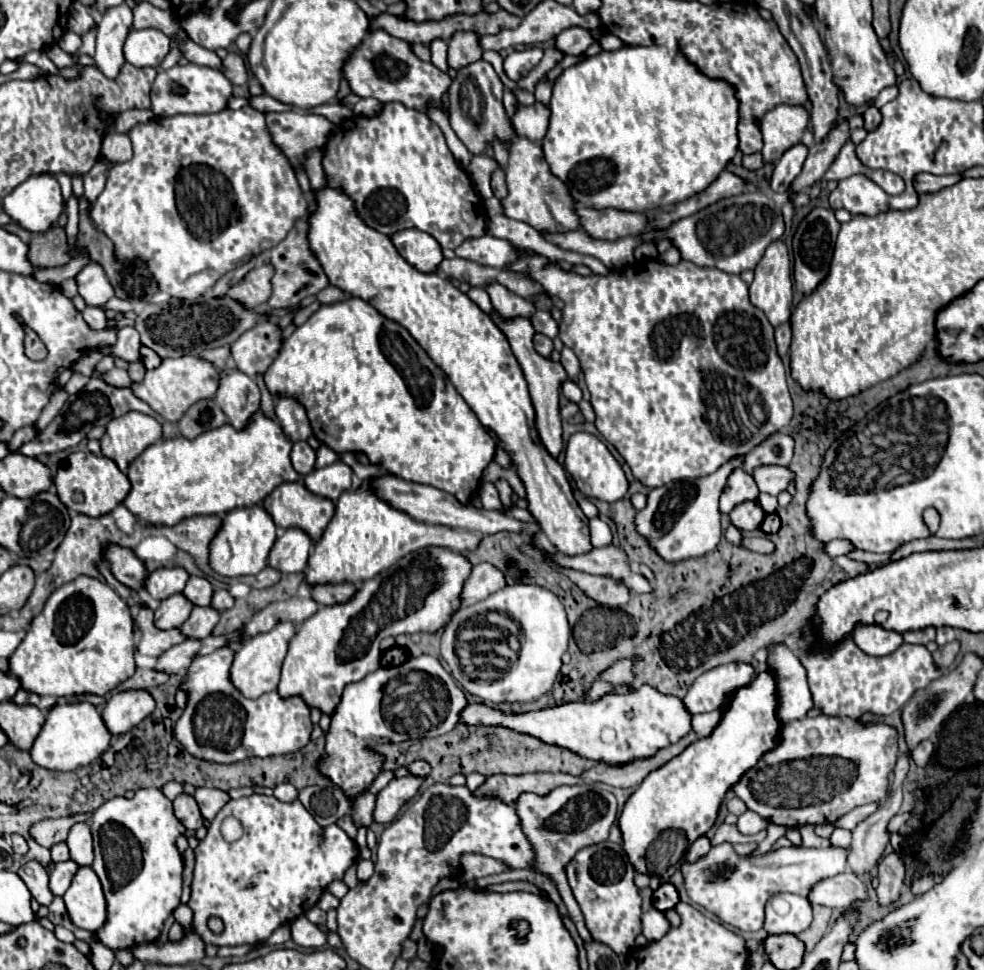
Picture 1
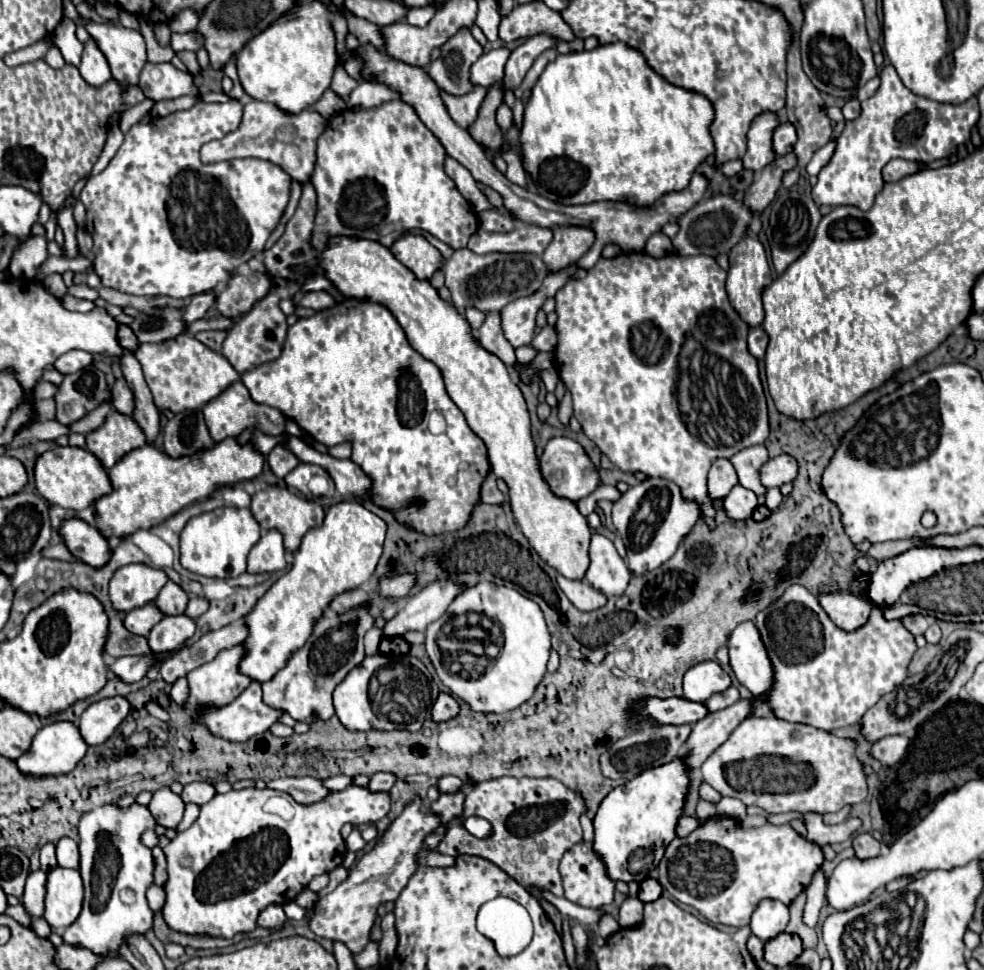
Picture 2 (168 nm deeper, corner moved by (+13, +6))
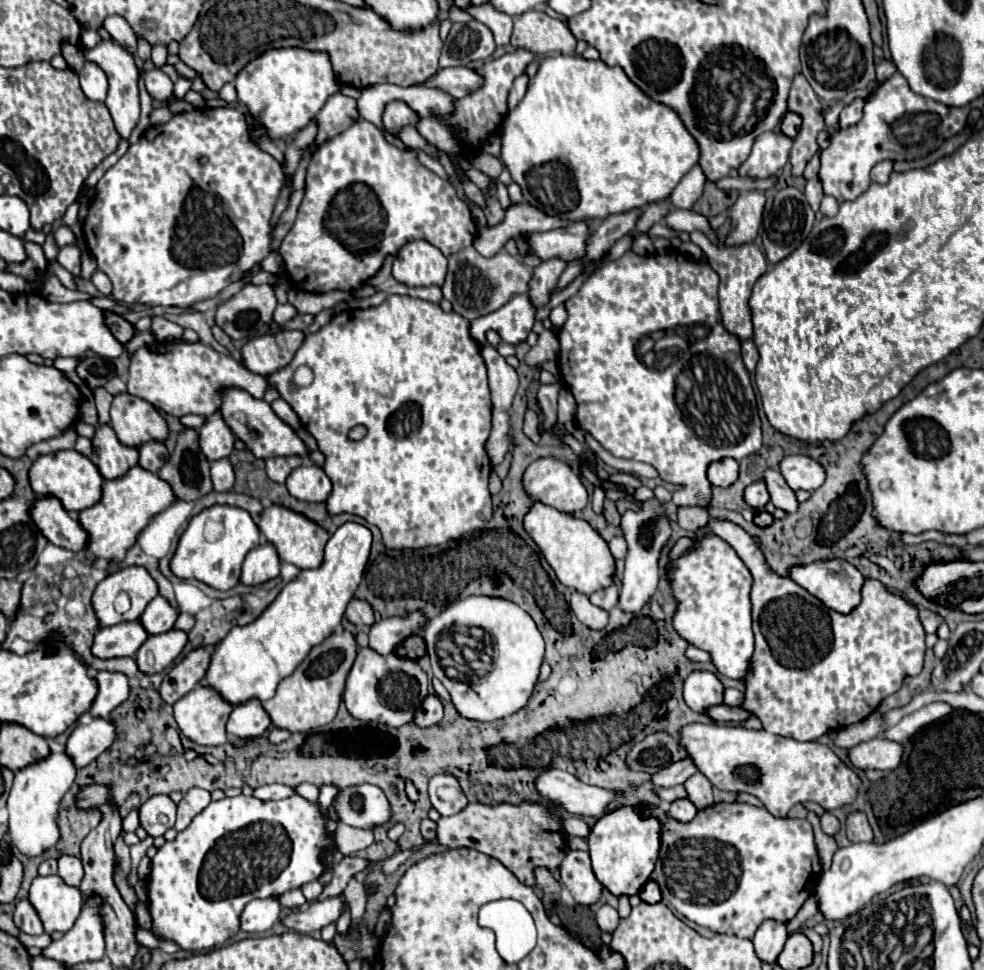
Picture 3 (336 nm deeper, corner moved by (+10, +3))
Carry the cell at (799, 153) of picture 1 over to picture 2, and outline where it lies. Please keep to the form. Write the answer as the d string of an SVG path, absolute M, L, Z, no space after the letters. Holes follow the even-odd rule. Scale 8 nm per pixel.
M780 123L774 131L774 139L772 139L772 145L774 145L774 153L776 157L782 157L786 153L792 151L792 145L796 145L796 129L792 123Z

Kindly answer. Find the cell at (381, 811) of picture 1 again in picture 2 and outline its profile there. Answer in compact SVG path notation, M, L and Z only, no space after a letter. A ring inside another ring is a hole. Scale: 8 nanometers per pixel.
M350 785L346 787L344 791L334 791L330 793L324 801L316 803L316 805L298 805L294 801L292 807L294 807L294 817L290 821L284 821L282 817L278 815L270 815L264 811L264 803L270 799L270 797L280 797L284 793L280 791L272 791L268 787L264 789L240 789L240 791L228 791L228 793L222 793L222 795L216 795L212 801L208 801L206 805L202 805L200 809L200 817L192 823L192 827L188 827L184 833L178 833L176 839L172 839L166 847L164 847L164 853L166 853L166 859L168 859L168 883L166 883L166 905L162 909L162 915L164 915L164 921L174 929L174 931L182 931L182 933L190 933L190 935L200 935L200 933L210 933L210 935L216 935L216 937L224 937L224 939L232 939L234 935L238 933L250 933L254 931L258 925L258 915L268 907L268 905L284 905L286 901L294 901L298 897L298 893L302 893L302 889L308 887L308 883L316 877L316 875L322 875L322 873L330 873L334 867L338 867L344 859L344 853L346 853L345 841L341 836L341 829L344 823L374 823L374 821L380 821L382 817L388 815L390 811L390 793L372 793L368 787L358 787L358 785Z

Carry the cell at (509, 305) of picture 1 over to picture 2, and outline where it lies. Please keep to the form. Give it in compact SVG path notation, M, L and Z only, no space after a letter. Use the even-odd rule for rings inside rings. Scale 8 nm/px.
M492 311L486 315L482 327L476 331L476 337L480 339L482 347L490 353L494 353L496 357L500 357L506 367L512 367L516 363L516 357L514 357L514 347L508 345L502 329L500 329L500 313L498 311Z

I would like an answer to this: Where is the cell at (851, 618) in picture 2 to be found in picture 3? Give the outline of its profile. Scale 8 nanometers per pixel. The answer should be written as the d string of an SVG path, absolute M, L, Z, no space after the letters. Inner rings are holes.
M817 560L811 564L797 564L795 568L791 568L789 578L807 592L811 592L815 598L819 598L827 608L833 608L841 614L851 612L861 602L863 574L847 560Z

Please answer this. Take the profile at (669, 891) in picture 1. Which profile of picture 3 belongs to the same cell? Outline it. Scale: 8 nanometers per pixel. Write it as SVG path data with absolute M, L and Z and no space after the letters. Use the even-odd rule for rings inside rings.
M649 880L649 882L643 886L643 890L639 892L639 898L641 898L643 902L647 902L647 904L655 904L655 902L659 902L659 900L661 900L661 892L659 892L657 882Z

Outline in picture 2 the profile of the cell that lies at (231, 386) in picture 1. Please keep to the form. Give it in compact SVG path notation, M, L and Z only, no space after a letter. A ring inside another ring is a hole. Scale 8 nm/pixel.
M240 379L234 381L228 389L224 389L218 397L214 397L204 405L204 419L214 441L222 441L226 437L238 437L246 427L256 427L258 431L272 437L280 437L286 431L286 415L274 407L254 403L248 395L246 385Z

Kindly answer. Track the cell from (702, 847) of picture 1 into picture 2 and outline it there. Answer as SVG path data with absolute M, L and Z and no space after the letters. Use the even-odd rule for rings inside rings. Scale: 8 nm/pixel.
M682 815L680 821L678 821L678 827L676 827L676 835L678 837L688 837L688 833L692 833L698 825L700 825L698 819L688 817L688 815Z

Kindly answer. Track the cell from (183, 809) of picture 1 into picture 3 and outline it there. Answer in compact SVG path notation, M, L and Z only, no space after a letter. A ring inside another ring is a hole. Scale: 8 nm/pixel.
M151 796L139 806L139 820L151 838L163 836L175 824L177 804L169 796Z

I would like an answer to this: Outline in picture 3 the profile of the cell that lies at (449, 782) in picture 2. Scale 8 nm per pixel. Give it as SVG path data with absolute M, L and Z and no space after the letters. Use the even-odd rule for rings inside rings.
M441 774L429 780L429 798L441 816L453 816L467 806L467 798L455 776Z

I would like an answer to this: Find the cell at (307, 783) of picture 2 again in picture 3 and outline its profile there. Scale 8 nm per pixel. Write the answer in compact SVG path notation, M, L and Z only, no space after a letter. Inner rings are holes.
M269 784L269 786L253 790L253 796L259 800L279 800L279 798L287 798L291 794L295 794L293 788L283 786L283 784Z

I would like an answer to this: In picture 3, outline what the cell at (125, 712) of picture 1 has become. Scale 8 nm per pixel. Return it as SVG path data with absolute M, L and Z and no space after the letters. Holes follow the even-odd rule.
M93 718L85 726L77 726L67 744L65 752L75 760L75 768L83 768L91 764L101 752L105 752L115 740L115 728L109 720L103 718Z

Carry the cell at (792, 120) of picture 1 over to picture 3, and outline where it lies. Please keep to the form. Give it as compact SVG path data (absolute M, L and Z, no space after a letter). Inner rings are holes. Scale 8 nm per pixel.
M765 132L755 140L749 158L739 166L739 176L747 176L753 180L765 180L771 176L779 178L777 174L787 164L791 144L793 140L789 136Z

